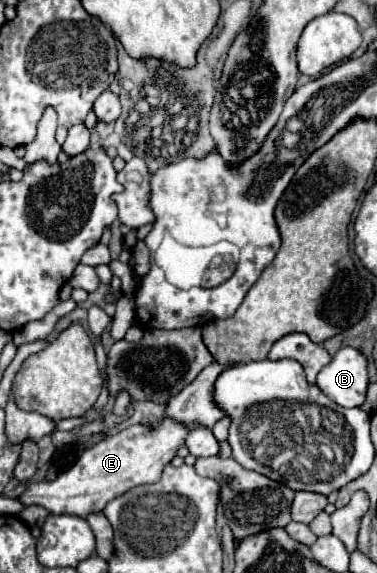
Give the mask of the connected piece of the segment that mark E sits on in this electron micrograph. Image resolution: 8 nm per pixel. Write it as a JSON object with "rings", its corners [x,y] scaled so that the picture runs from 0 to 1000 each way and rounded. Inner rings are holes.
{"rings":[[[440,729],[424,733],[414,750],[377,740],[345,743],[302,761],[271,764],[244,782],[228,782],[202,810],[164,824],[143,841],[80,841],[48,873],[64,883],[117,883],[138,897],[233,901],[239,894],[271,894],[302,866],[371,845],[419,841],[430,817],[467,796],[467,785],[488,775],[499,754],[504,750],[483,747],[483,740],[462,740],[462,733]]]}

